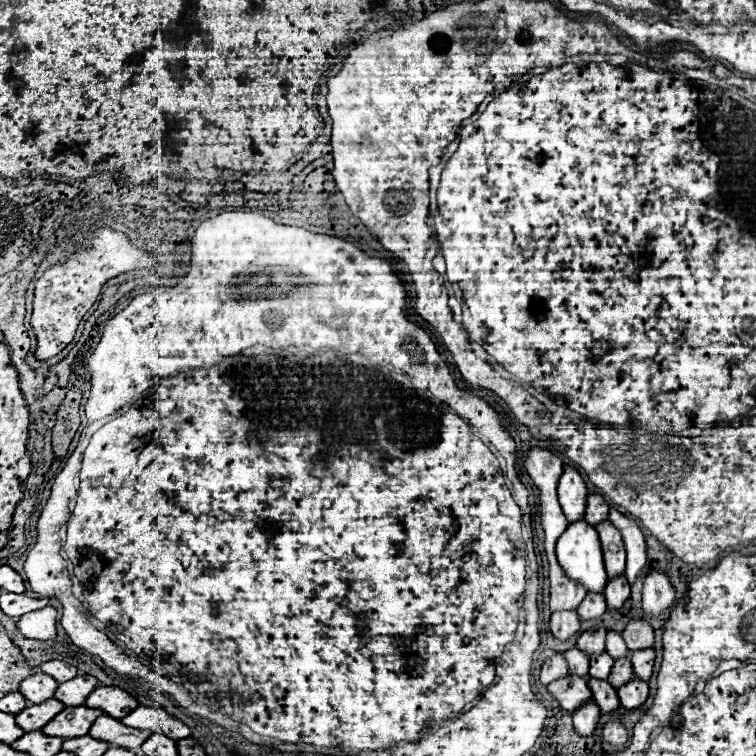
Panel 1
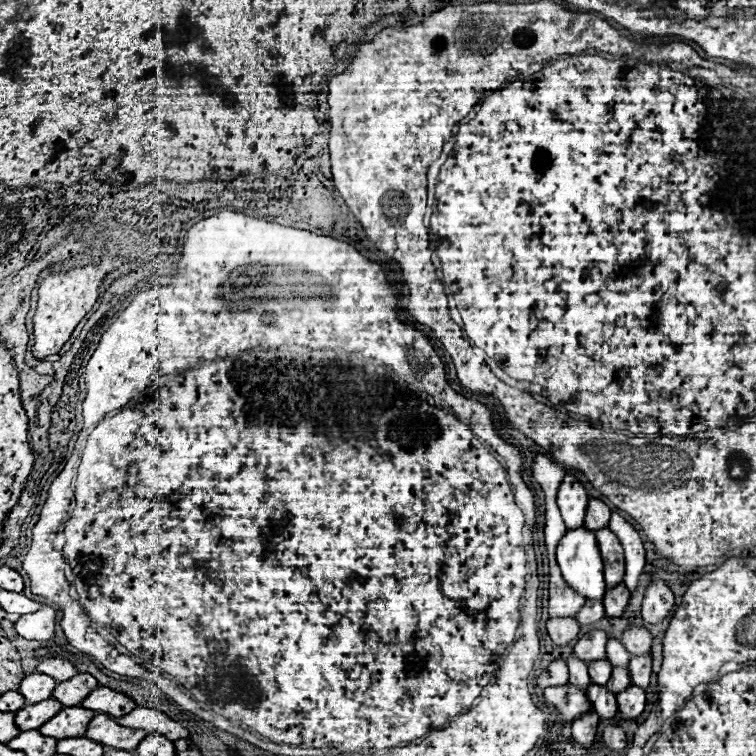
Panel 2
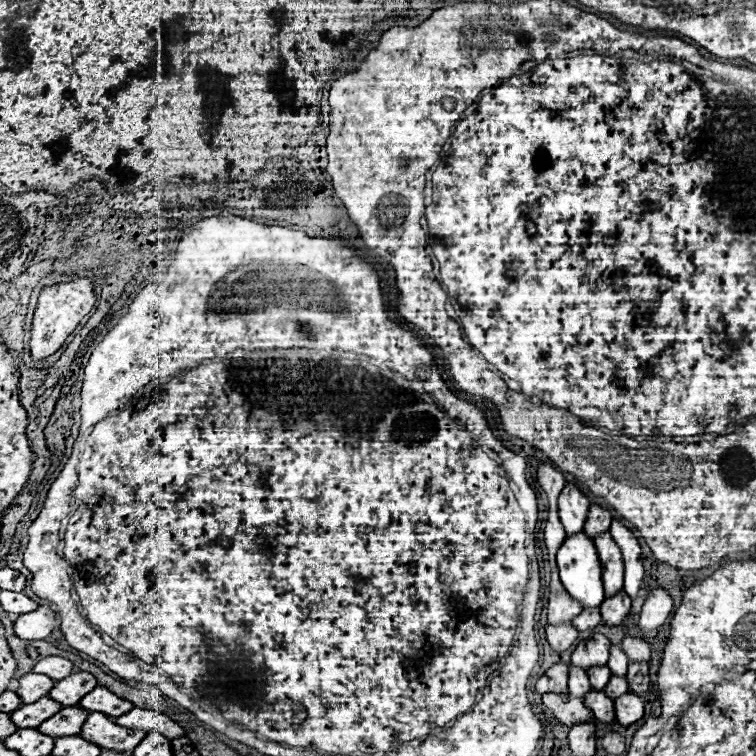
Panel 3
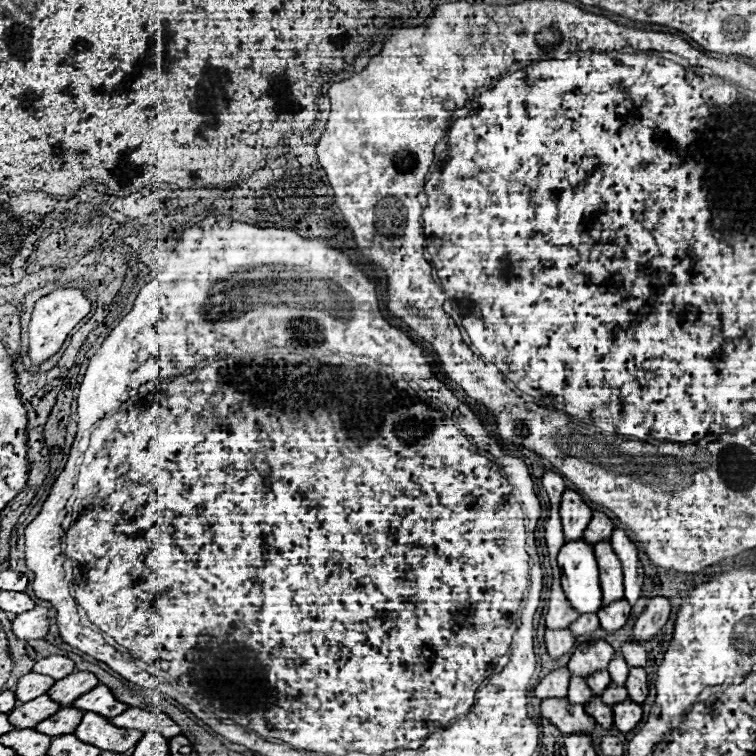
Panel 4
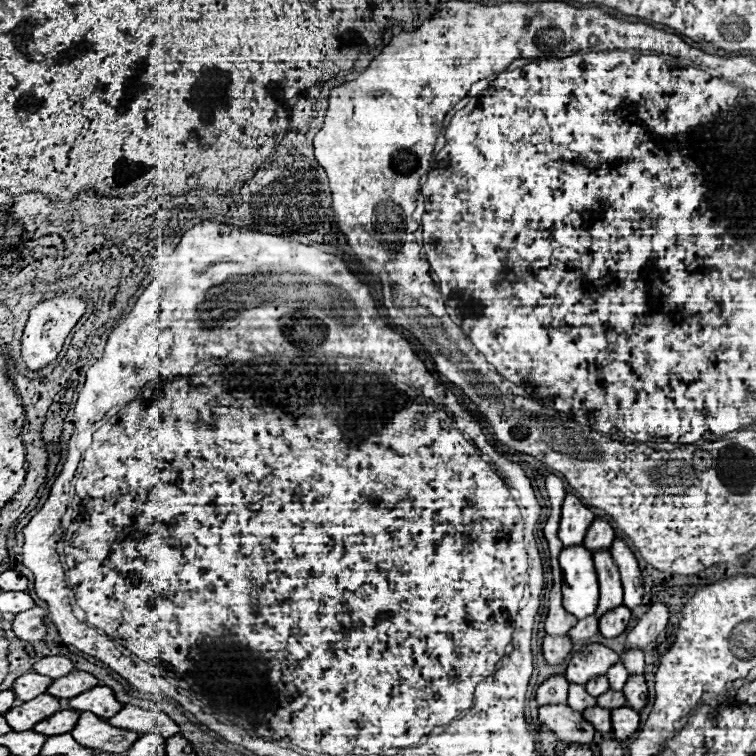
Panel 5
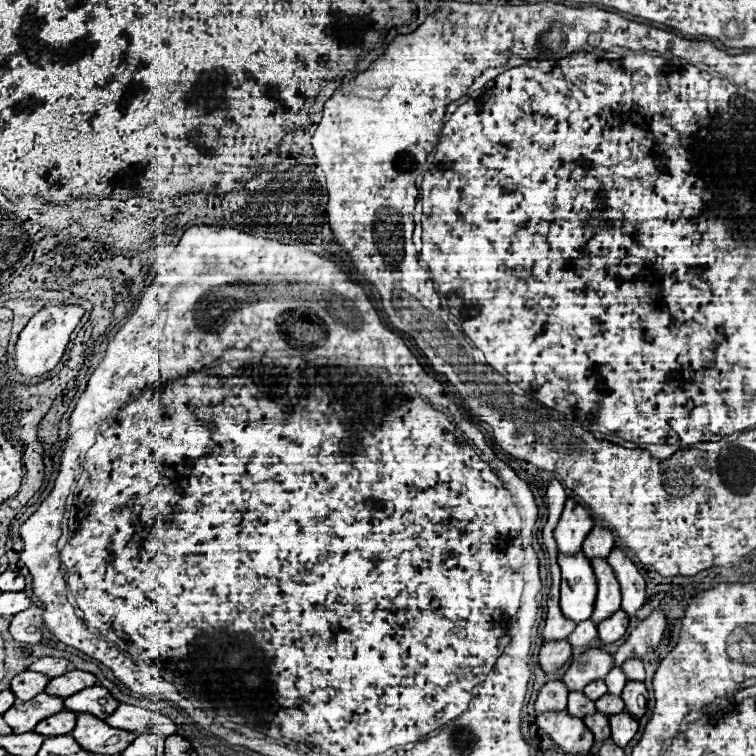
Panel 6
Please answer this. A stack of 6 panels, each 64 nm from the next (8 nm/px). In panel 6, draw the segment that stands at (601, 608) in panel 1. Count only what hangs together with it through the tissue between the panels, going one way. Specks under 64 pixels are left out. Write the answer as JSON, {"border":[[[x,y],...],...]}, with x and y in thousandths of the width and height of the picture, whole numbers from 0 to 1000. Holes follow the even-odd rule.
{"border":[[[772,820],[762,828],[762,833],[751,841],[751,852],[759,857],[778,857],[780,849],[788,844],[788,828],[780,820]]]}

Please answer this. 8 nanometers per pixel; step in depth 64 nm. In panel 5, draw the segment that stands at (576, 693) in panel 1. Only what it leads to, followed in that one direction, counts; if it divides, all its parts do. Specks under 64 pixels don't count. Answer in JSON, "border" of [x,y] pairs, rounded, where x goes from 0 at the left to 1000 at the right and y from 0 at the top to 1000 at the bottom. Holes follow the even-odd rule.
{"border":[[[720,934],[714,937],[712,952],[725,960],[749,987],[780,987],[786,976],[786,963],[778,958],[767,942],[759,942],[751,934]]]}

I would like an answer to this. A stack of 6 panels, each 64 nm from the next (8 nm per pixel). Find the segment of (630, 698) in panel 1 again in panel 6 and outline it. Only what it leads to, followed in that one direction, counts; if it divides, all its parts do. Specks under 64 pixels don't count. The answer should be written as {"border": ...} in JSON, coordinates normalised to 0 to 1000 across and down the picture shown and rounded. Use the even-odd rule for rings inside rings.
{"border":[[[820,942],[815,947],[807,947],[807,963],[810,963],[810,981],[825,989],[839,976],[844,955],[831,942]]]}

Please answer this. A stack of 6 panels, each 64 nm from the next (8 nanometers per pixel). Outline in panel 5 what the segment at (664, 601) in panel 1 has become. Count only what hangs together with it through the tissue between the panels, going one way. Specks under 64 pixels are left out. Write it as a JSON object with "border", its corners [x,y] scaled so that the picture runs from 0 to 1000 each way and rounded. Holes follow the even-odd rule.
{"border":[[[862,796],[860,807],[831,836],[825,860],[852,860],[857,852],[868,849],[868,844],[881,831],[881,825],[884,825],[884,804],[881,804],[881,799]]]}

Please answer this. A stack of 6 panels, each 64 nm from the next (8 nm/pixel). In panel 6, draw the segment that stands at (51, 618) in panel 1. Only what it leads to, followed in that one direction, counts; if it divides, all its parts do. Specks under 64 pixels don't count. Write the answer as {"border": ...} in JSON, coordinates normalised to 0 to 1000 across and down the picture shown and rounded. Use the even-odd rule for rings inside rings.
{"border":[[[40,802],[37,807],[21,812],[13,823],[13,839],[19,847],[24,849],[34,849],[34,852],[48,852],[56,844],[56,804],[50,802]]]}

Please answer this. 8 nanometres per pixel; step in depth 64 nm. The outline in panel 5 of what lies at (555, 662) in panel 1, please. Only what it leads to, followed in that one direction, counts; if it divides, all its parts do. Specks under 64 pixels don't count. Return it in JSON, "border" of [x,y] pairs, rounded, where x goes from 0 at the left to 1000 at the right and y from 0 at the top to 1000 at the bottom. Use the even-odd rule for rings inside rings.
{"border":[[[735,892],[728,894],[720,905],[714,905],[712,915],[709,915],[709,929],[712,934],[722,934],[722,931],[749,931],[749,921],[751,921],[751,902],[746,892]]]}

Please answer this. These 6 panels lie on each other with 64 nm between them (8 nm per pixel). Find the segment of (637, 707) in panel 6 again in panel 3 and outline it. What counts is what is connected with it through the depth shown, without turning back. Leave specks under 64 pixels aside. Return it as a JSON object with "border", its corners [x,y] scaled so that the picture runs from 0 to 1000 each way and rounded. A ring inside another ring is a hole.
{"border":[[[833,876],[828,899],[836,918],[852,921],[857,915],[857,876]]]}

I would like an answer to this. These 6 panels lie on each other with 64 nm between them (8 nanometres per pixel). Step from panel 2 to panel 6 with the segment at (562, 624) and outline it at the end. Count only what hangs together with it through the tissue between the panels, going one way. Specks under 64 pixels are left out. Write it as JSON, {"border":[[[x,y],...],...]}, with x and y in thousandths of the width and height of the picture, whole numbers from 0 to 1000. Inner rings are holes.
{"border":[[[735,847],[735,849],[722,849],[717,854],[712,876],[714,876],[714,884],[720,886],[720,892],[730,894],[738,884],[743,884],[754,873],[754,868],[757,868],[757,862],[754,862],[751,849]]]}

